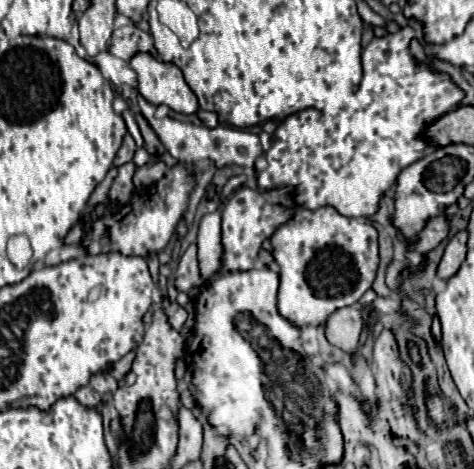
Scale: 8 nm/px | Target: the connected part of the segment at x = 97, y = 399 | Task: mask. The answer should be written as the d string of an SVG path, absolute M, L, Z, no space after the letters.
M82 386L82 388L74 394L74 398L76 398L82 406L86 406L86 408L98 408L98 406L102 404L102 396L100 396L96 390L92 390L90 386Z

